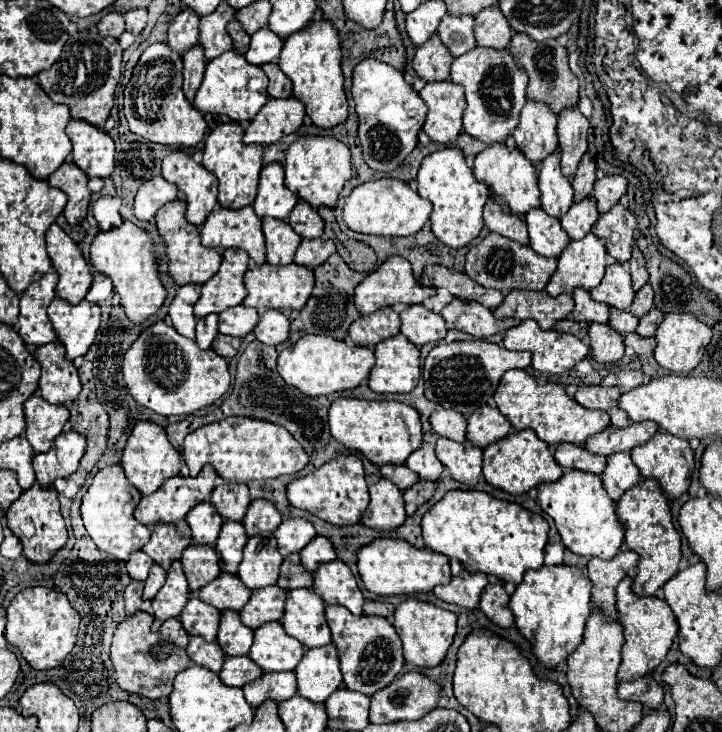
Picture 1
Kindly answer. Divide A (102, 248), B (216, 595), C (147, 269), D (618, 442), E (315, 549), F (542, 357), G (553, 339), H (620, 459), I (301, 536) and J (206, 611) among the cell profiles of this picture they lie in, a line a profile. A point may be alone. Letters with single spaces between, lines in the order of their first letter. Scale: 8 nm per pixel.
A C
B
D
E
F G
H
I
J

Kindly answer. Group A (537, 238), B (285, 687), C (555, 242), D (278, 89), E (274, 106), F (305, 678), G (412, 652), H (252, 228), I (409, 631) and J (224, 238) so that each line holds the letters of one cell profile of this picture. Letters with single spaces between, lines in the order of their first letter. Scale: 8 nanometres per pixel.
A C
B
D
E
F
G I
H J

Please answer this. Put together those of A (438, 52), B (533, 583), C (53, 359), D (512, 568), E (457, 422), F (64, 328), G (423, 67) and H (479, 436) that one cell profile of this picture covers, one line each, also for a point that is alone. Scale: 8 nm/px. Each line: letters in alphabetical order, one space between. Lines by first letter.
A G
B
C
D
E
F
H

